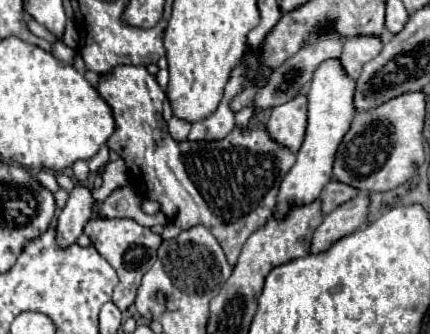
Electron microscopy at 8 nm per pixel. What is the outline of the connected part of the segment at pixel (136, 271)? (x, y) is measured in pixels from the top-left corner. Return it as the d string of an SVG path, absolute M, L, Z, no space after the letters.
M129 218L89 220L85 226L85 234L91 238L91 244L99 250L99 254L117 270L119 284L115 286L115 292L113 292L113 304L119 310L127 310L135 300L135 294L137 294L143 274L157 260L157 248L161 244L161 236L153 234L149 228L137 224L135 220L129 220Z

